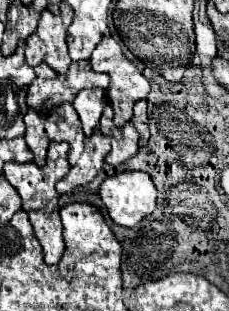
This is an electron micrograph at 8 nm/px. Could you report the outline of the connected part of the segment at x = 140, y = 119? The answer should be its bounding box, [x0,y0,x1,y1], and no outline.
[132,99,148,147]

